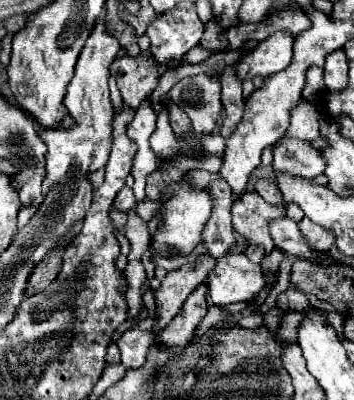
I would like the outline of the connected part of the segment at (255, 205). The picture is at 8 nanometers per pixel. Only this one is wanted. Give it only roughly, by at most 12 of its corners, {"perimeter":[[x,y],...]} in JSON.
{"perimeter":[[257,192],[233,200],[237,234],[263,246],[275,244],[267,220],[285,216],[283,206],[265,202]]}

